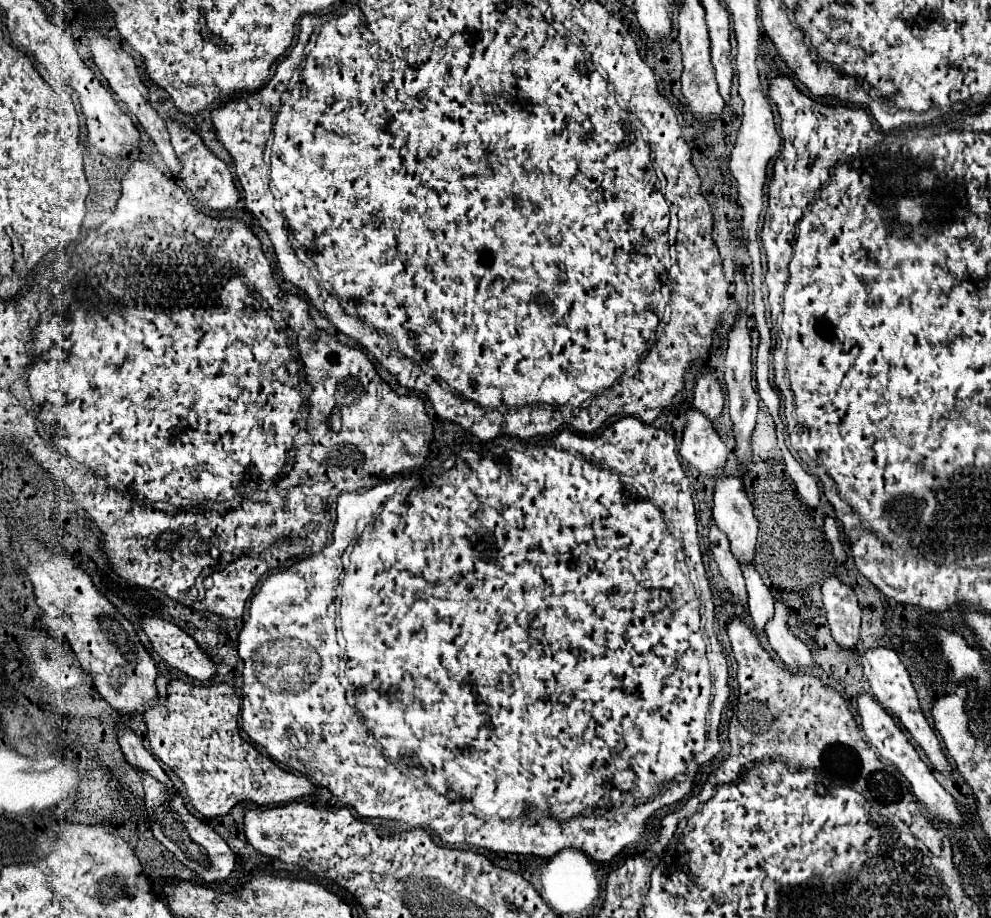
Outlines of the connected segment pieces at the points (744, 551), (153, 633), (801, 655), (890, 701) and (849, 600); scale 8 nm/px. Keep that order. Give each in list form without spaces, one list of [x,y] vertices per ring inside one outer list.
[[[718,477],[716,479],[716,491],[714,491],[714,507],[712,507],[712,517],[716,525],[728,535],[732,553],[738,557],[740,563],[748,563],[754,559],[754,547],[756,547],[756,533],[758,533],[758,523],[752,513],[752,503],[746,495],[744,481],[742,477]]]
[[[140,617],[138,623],[148,635],[152,649],[168,665],[198,681],[208,681],[214,677],[216,665],[212,663],[212,659],[178,625],[156,617]]]
[[[774,599],[774,617],[770,623],[766,623],[766,635],[774,653],[792,671],[798,671],[800,667],[816,667],[810,647],[790,631],[788,617],[788,605],[780,599]]]
[[[874,647],[874,649],[868,649],[864,651],[860,657],[858,657],[862,669],[864,669],[864,675],[868,677],[870,685],[872,685],[872,693],[876,695],[878,703],[888,709],[894,717],[900,719],[900,723],[908,729],[908,733],[912,735],[912,739],[926,751],[928,759],[934,763],[934,767],[944,773],[944,775],[952,775],[950,771],[950,765],[946,761],[946,757],[942,755],[940,751],[940,743],[936,739],[936,733],[934,729],[928,725],[926,717],[922,715],[920,711],[920,705],[918,705],[918,697],[916,697],[916,689],[912,687],[912,681],[908,677],[908,671],[906,667],[902,665],[898,653],[894,649],[886,649],[886,647]]]
[[[832,575],[822,583],[822,597],[834,639],[844,649],[854,647],[860,631],[860,605],[852,587]]]

